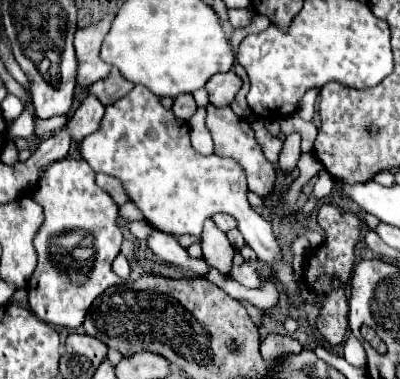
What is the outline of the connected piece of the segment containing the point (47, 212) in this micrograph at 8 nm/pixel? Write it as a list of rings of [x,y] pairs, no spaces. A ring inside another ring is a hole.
[[[65,157],[43,169],[43,179],[37,183],[33,199],[43,207],[45,219],[33,239],[33,245],[37,251],[37,267],[27,283],[29,307],[41,321],[77,329],[83,325],[83,319],[85,319],[91,303],[107,287],[111,287],[115,283],[124,285],[129,282],[129,278],[119,279],[111,271],[111,261],[121,251],[121,241],[123,241],[123,233],[117,223],[117,219],[119,219],[117,203],[101,187],[97,187],[95,171],[89,167],[89,163],[85,159],[73,159],[73,157]],[[77,247],[85,247],[87,257],[77,257],[79,253],[73,253]]]

